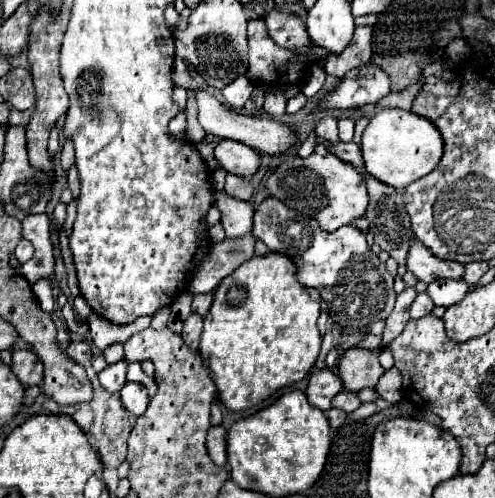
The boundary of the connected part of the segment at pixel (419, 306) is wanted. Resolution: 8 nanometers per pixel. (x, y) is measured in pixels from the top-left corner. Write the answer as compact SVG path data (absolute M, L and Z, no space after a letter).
M423 292L423 294L419 294L419 296L415 298L415 302L411 304L409 314L411 314L411 318L421 318L421 316L429 314L431 310L433 310L433 302L431 302L431 298Z

